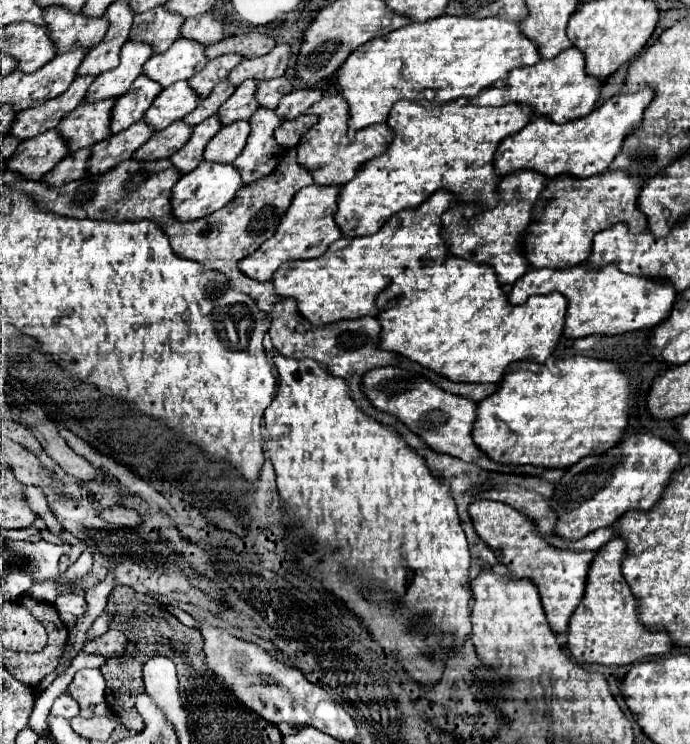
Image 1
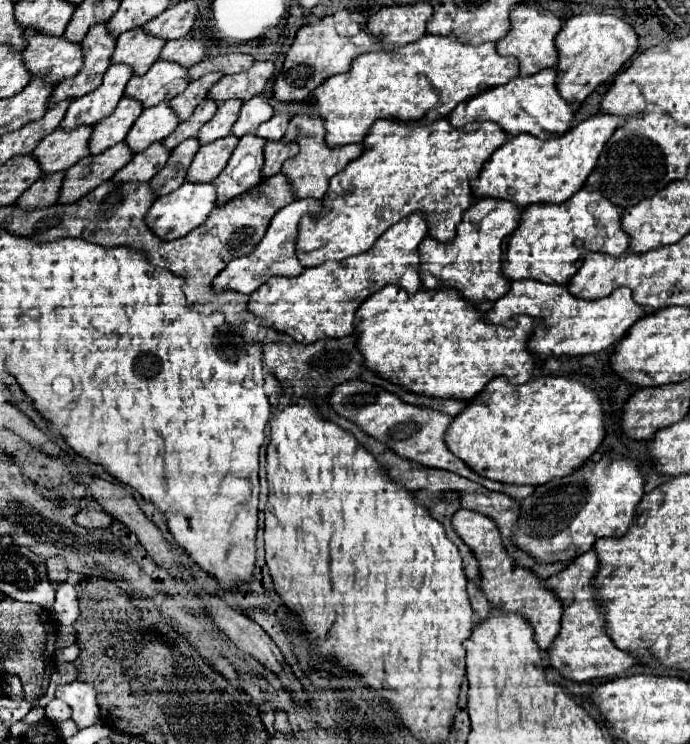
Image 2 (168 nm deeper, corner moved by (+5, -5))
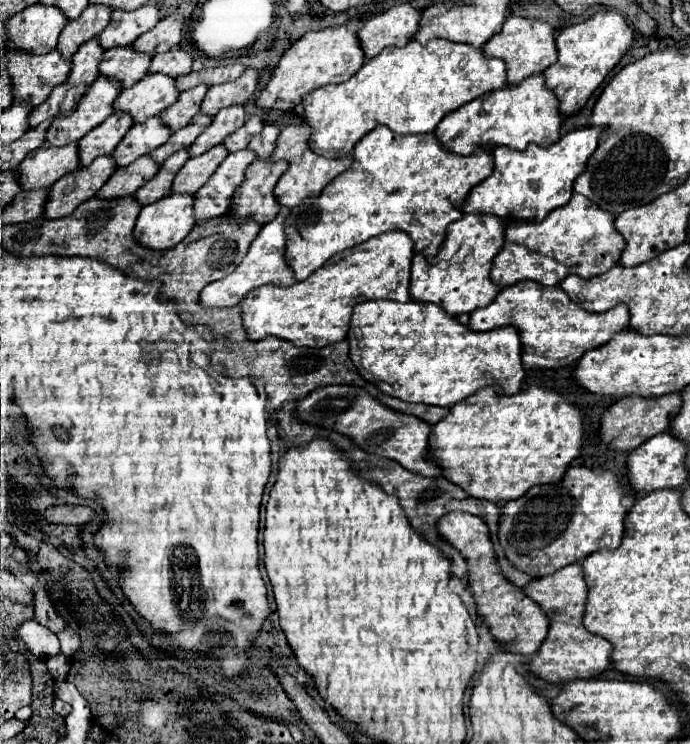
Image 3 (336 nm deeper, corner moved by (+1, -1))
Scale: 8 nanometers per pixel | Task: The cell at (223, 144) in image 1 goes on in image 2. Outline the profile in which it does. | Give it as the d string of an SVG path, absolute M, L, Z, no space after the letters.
M232 135L218 139L214 143L202 145L188 169L186 181L188 183L210 183L214 181L220 171L226 167L234 147L238 145L238 139L234 139Z

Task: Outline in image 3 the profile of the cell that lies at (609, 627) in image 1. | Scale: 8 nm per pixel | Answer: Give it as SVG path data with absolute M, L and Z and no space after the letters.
M576 561L564 569L558 569L552 575L534 579L524 587L524 591L544 607L544 611L550 617L550 631L546 641L542 643L538 657L530 661L530 671L536 677L542 677L550 683L562 683L562 681L574 681L574 679L590 679L604 673L608 667L612 667L612 643L602 639L600 635L594 635L586 631L582 619L588 599L588 587L582 573L582 563Z

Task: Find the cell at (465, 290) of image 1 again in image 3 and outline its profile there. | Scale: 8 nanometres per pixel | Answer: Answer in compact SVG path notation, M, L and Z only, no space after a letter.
M390 299L358 303L352 313L348 341L350 341L350 359L360 371L360 375L366 381L378 385L384 393L410 403L452 407L454 403L474 395L474 391L488 385L500 385L502 391L514 395L516 391L520 391L522 379L526 375L522 367L520 335L516 327L472 331L470 327L462 325L456 317L448 315L436 303L418 303L418 301L398 303Z

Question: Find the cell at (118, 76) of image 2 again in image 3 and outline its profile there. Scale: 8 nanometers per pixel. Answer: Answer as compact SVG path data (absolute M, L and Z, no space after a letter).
M104 75L98 77L74 111L70 111L68 115L60 115L52 121L46 133L46 141L60 147L64 143L72 143L84 137L90 129L94 129L114 113L112 105L120 91L122 91L120 81Z

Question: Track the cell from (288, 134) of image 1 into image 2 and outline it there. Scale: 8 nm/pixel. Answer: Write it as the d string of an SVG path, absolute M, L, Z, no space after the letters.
M278 141L278 143L266 143L266 147L264 147L264 167L262 167L262 179L266 179L266 177L272 177L272 175L276 175L280 169L282 169L282 165L284 165L284 161L286 159L290 159L292 155L296 155L296 149L298 145L296 143L292 143L292 145L284 145L282 141Z

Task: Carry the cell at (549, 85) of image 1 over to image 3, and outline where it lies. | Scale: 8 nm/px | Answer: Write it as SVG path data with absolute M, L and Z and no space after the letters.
M530 75L518 85L508 85L504 89L492 91L486 97L474 99L456 111L448 113L446 119L436 127L436 137L440 143L458 153L472 153L478 145L496 147L508 145L522 151L526 145L536 143L548 147L560 139L560 125L564 115L560 113L560 103L552 89L546 85L544 75Z

